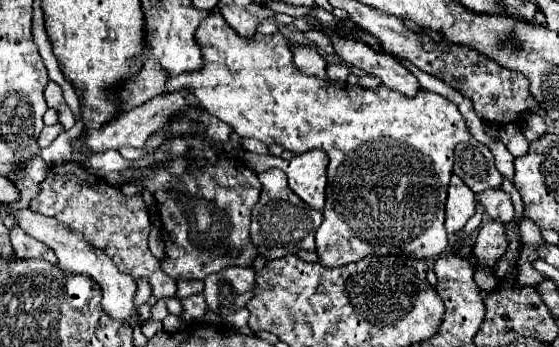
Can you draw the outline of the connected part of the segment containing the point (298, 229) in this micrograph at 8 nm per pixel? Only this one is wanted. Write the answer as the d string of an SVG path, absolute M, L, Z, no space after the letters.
M267 170L265 174L259 174L259 180L263 184L263 190L251 216L251 240L255 242L259 254L265 260L271 260L295 254L301 248L315 250L315 232L323 222L323 214L309 208L297 194L289 192L285 174L281 170Z

